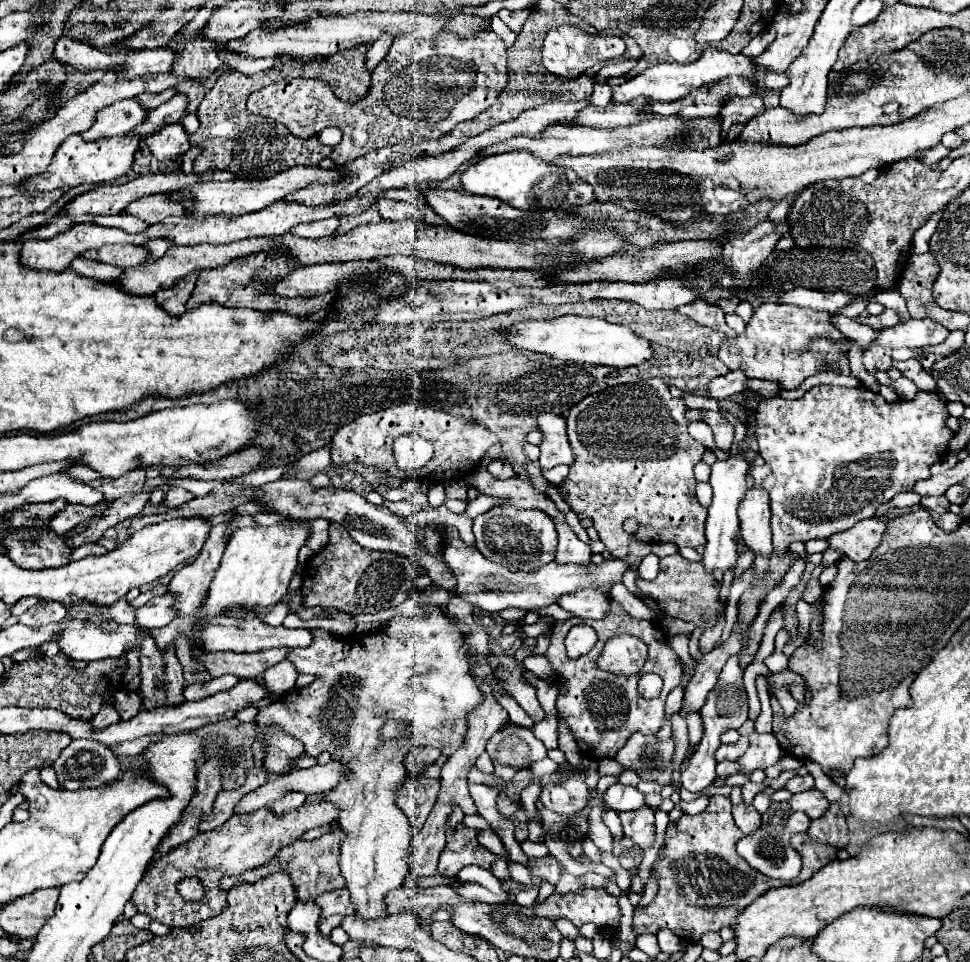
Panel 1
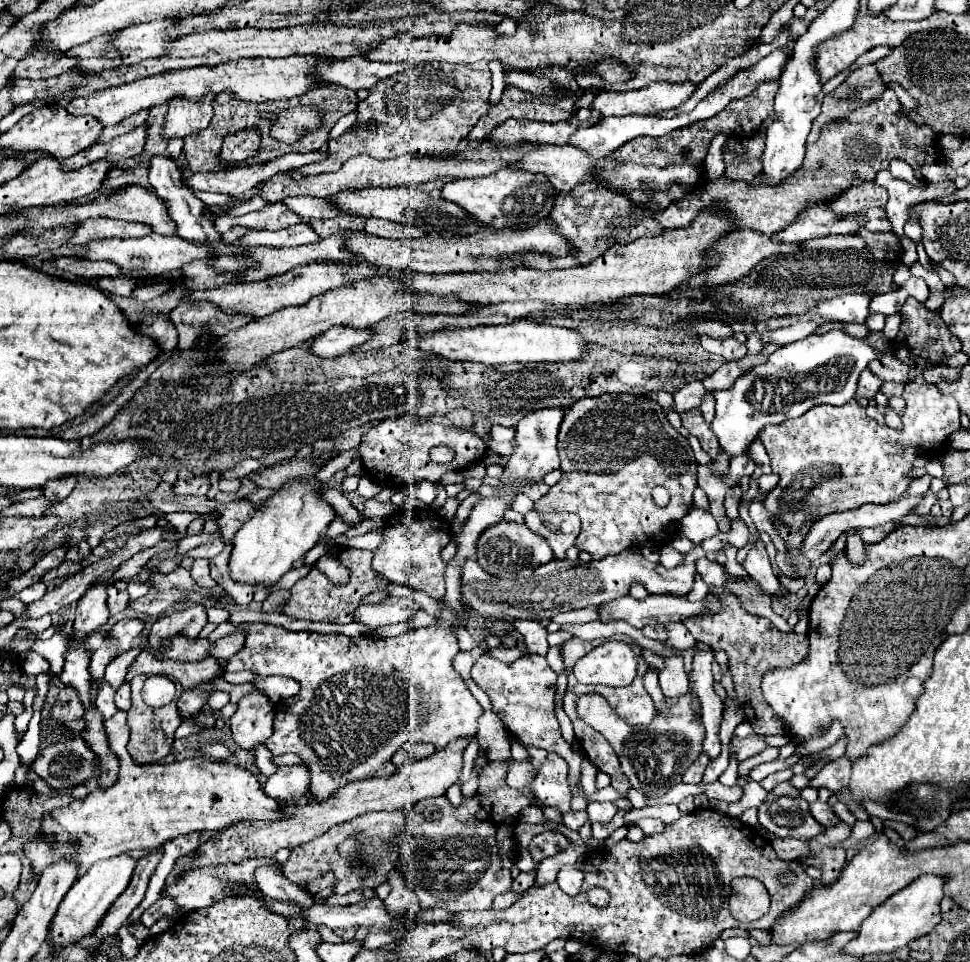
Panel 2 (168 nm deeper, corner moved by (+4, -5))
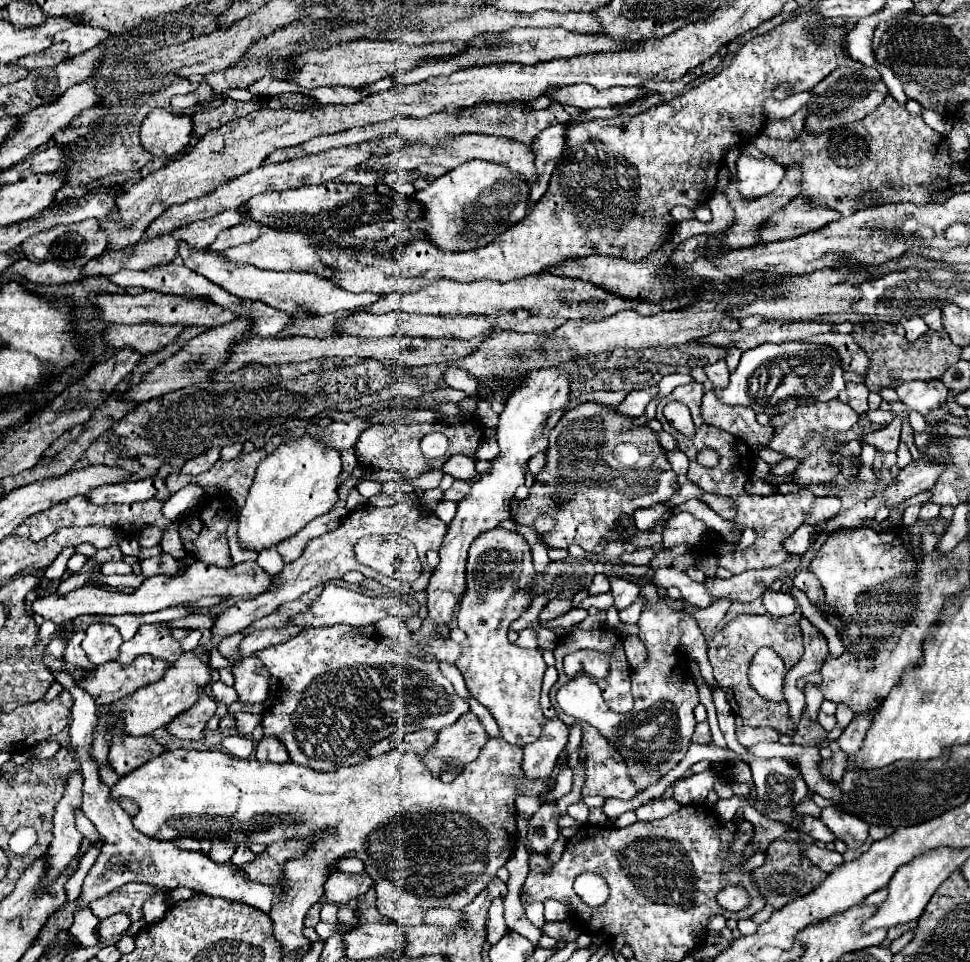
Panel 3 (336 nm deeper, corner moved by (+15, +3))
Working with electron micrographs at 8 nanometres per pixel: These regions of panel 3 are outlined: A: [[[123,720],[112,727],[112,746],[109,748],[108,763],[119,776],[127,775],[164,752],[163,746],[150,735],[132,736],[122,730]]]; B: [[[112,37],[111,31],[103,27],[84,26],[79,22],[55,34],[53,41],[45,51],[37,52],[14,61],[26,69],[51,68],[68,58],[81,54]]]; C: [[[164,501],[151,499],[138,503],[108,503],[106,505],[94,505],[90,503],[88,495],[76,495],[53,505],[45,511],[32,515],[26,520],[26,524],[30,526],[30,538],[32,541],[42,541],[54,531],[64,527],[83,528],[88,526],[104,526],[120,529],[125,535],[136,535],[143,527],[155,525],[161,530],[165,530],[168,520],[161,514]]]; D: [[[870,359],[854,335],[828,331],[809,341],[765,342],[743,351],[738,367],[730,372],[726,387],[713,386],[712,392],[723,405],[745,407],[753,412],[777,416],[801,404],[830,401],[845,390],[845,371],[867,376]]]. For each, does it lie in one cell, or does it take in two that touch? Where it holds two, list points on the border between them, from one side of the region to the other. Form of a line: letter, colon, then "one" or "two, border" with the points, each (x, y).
A: one
B: two, border (54, 43), (63, 41), (66, 44), (68, 57)
C: one
D: two, border (809, 341), (827, 343), (832, 346), (836, 350), (845, 370)

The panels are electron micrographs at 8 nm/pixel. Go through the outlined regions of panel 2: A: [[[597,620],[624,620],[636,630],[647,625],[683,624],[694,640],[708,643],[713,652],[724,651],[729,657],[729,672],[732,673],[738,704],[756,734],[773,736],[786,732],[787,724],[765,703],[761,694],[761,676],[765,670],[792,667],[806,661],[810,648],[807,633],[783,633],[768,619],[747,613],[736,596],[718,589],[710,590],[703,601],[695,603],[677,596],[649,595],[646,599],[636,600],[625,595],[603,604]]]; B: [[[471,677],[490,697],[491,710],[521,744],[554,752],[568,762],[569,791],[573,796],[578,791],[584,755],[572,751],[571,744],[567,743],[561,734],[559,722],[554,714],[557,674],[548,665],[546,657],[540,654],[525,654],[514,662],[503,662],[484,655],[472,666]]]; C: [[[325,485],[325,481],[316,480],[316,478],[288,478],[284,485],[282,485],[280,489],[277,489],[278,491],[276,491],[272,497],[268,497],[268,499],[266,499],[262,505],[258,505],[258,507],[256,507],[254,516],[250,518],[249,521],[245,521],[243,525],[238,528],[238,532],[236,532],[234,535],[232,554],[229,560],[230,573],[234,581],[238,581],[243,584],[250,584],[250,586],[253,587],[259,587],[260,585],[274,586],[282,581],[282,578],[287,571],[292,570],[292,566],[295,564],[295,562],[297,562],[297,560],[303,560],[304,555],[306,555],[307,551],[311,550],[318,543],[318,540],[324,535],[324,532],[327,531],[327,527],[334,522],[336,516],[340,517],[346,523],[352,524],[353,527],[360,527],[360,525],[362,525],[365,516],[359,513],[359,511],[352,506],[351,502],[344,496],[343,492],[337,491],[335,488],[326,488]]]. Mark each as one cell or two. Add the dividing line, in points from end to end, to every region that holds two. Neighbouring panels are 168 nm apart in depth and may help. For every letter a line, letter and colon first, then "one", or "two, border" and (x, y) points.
A: two, border (720, 591), (720, 610), (689, 618), (683, 624)
B: one
C: two, border (325, 487), (321, 491), (321, 496), (333, 508), (336, 515)

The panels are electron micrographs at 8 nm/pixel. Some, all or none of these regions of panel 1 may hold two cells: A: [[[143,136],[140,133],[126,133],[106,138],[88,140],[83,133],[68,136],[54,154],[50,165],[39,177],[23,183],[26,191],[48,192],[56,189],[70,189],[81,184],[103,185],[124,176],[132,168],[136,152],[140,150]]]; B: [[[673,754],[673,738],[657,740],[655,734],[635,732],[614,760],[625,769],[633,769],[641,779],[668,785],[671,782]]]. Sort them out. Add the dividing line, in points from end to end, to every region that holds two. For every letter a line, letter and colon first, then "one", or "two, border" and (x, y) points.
A: one
B: one

